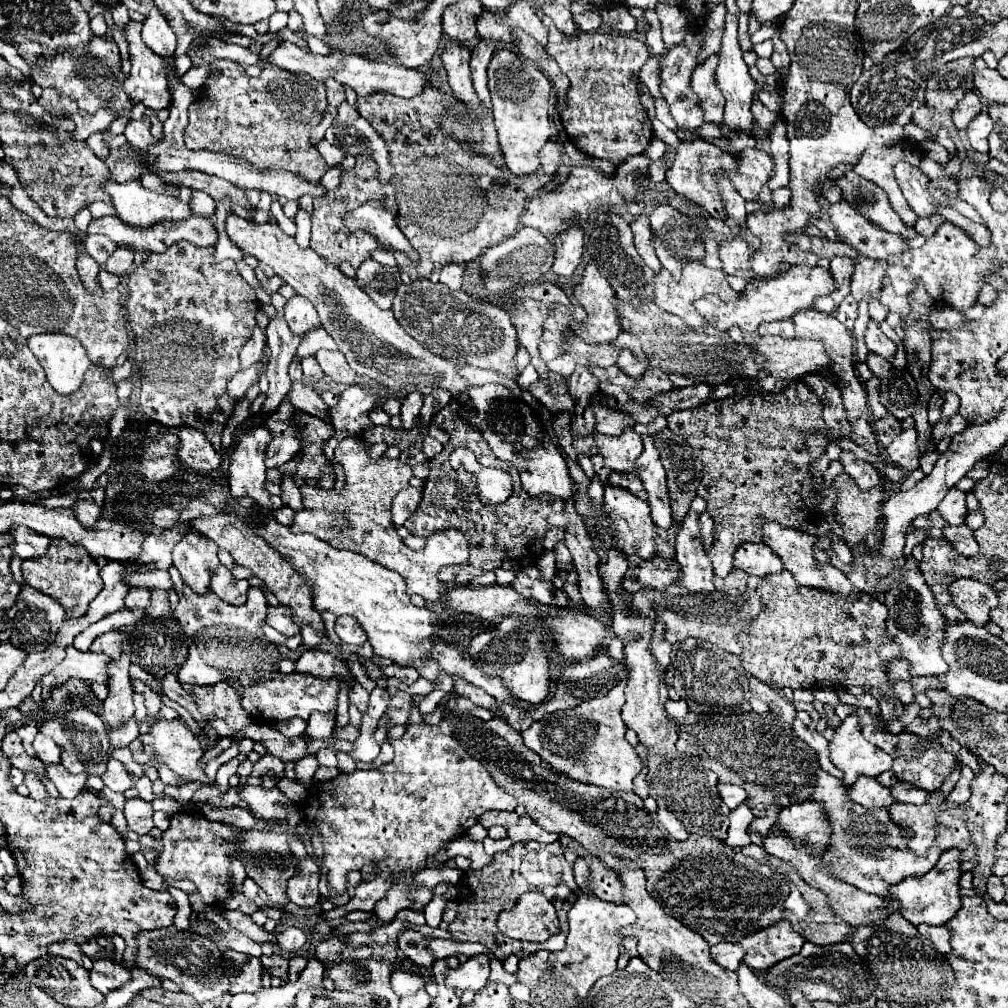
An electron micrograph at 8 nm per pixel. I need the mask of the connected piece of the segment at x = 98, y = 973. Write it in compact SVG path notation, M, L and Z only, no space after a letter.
M99 958L93 962L93 968L89 970L89 978L91 978L91 984L101 994L107 994L109 990L115 990L121 984L125 984L131 978L131 974L123 964L115 964L111 960Z

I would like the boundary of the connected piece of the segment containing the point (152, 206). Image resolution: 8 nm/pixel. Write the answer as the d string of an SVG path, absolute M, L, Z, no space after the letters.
M131 180L125 184L111 182L105 186L109 196L113 198L117 216L131 226L149 226L163 220L181 222L191 216L187 202L181 202L173 196L157 194L145 188L139 180Z

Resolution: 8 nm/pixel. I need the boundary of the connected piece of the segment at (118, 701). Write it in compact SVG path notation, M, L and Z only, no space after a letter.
M121 652L119 658L109 662L109 684L107 684L109 686L109 696L103 700L103 718L109 726L123 724L135 712L135 706L133 706L133 700L131 700L133 690L131 690L131 684L129 684L129 680L131 680L129 678L129 664L131 664L131 660L129 660L127 652Z

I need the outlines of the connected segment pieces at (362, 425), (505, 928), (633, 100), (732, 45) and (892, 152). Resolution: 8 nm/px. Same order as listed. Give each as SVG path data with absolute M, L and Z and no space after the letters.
M349 386L339 394L339 404L329 410L331 424L335 434L325 442L325 452L335 450L335 442L343 440L345 436L355 436L371 428L373 422L369 420L369 412L377 404L377 394L371 388Z
M527 892L511 910L503 910L497 926L505 936L529 942L545 942L551 934L559 932L555 908L539 892Z
M551 24L545 50L557 60L561 72L571 82L561 122L577 150L613 164L621 164L627 156L643 154L653 138L651 120L647 110L641 106L635 84L641 66L651 56L645 42L605 26L595 32L579 32L577 36L567 38Z
M727 14L727 18L725 18L725 34L722 37L719 66L717 66L717 86L725 96L725 120L721 122L721 126L727 126L733 132L747 132L747 134L755 136L755 118L751 114L755 82L747 72L743 51L737 42L737 16L733 16L733 14Z
M903 144L867 146L867 150L863 152L863 156L859 158L859 162L853 170L861 178L871 180L879 188L883 188L889 196L889 202L891 202L893 210L901 216L901 220L909 226L915 226L919 216L913 212L913 208L903 198L903 194L901 194L901 190L895 182L895 176L893 176L893 166L899 164L899 162L921 164L925 158L927 158L927 154L919 148L915 148L915 146L913 148L905 148Z

